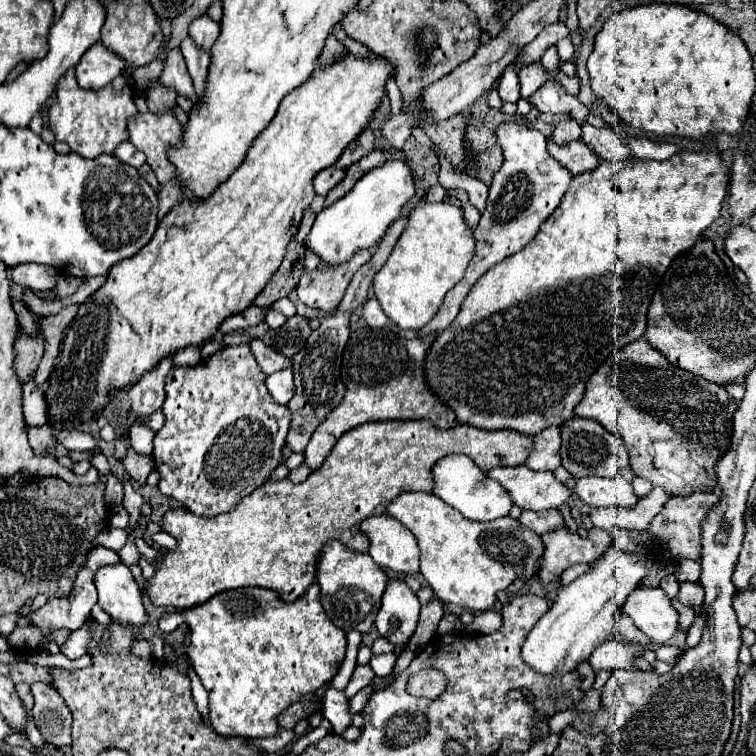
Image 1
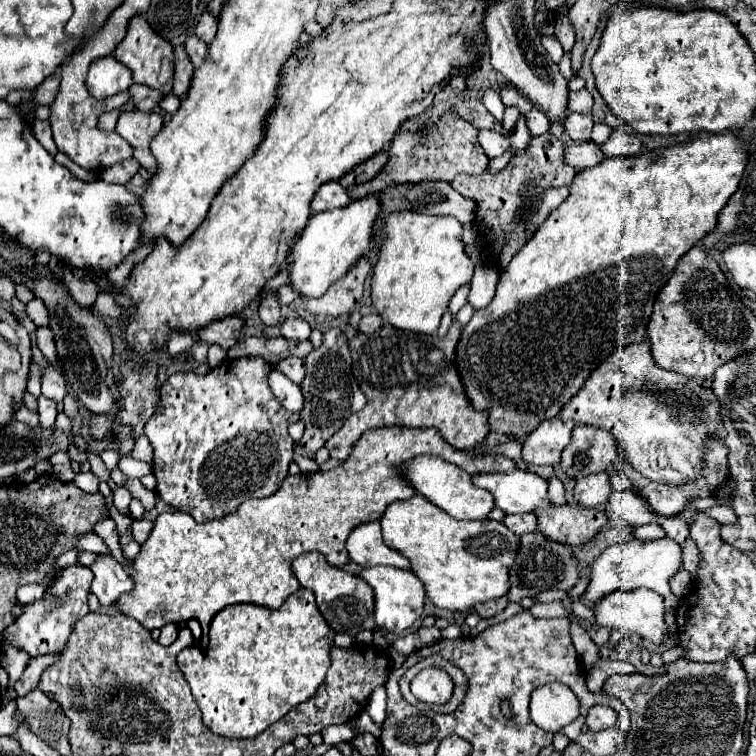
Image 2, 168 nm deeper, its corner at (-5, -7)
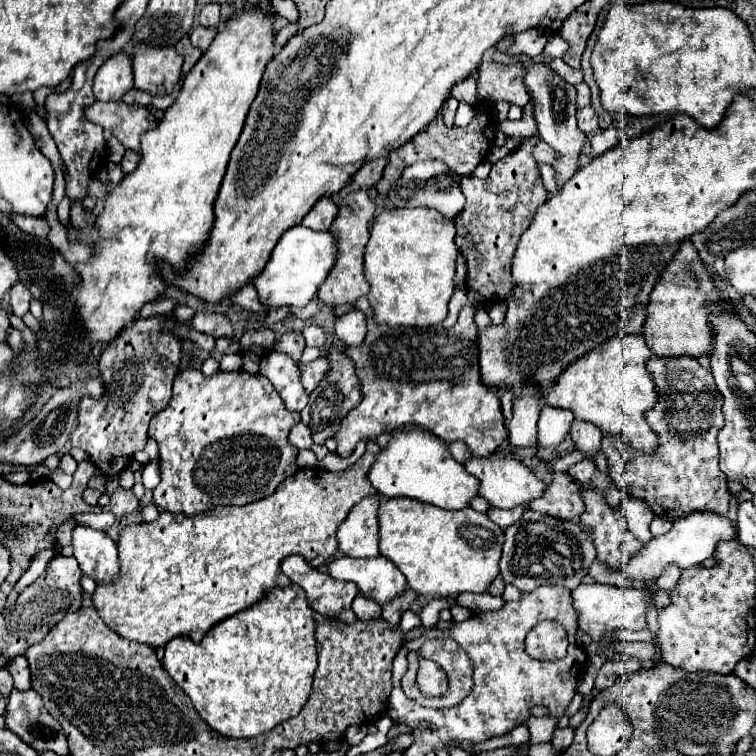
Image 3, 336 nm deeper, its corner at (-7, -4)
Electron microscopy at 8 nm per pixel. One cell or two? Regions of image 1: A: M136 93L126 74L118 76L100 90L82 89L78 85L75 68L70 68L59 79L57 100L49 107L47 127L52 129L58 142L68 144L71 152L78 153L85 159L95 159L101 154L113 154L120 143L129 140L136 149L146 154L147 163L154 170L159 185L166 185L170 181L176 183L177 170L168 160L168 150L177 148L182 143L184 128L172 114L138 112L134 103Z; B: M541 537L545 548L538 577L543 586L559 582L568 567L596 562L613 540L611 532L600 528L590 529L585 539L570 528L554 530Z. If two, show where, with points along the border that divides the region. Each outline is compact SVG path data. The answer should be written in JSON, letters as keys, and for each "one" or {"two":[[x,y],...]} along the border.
{"A":{"two":[[138,114],[127,122],[129,139]]},"B":"one"}

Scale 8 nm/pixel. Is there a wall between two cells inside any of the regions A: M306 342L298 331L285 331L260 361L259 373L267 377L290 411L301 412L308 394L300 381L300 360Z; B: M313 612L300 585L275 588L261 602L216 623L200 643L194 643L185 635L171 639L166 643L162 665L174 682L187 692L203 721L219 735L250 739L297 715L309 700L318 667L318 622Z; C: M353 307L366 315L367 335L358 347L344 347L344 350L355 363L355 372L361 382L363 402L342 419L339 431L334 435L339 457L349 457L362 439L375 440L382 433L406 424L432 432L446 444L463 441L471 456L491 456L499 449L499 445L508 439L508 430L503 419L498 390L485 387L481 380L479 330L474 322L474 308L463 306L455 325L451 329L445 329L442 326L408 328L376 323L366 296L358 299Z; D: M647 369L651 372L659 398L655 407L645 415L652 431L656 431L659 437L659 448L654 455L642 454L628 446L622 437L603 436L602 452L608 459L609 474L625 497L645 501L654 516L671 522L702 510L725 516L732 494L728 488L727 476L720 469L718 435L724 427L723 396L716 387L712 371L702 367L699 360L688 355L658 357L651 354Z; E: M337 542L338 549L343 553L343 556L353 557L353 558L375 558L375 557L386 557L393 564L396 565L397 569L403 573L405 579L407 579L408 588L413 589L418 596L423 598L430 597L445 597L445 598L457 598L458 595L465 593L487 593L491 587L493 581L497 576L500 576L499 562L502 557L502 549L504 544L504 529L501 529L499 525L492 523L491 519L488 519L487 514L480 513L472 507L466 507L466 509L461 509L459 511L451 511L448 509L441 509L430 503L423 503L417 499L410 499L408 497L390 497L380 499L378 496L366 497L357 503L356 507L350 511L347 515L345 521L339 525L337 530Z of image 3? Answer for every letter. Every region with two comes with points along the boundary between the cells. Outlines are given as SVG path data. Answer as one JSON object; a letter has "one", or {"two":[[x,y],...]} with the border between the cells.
{"A":{"two":[[271,350],[285,352],[299,364]]},"B":"one","C":"one","D":"one","E":{"two":[[381,499],[377,507],[377,543],[381,555]]}}

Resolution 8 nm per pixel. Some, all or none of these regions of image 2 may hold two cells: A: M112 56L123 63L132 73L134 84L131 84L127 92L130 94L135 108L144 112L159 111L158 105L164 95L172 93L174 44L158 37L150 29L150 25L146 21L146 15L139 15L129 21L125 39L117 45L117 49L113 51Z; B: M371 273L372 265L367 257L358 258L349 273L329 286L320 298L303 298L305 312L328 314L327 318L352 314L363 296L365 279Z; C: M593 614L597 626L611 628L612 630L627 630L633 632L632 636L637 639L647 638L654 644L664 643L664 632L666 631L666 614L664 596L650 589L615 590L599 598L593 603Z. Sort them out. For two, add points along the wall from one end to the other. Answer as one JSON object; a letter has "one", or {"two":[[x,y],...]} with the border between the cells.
{"A":{"two":[[134,83],[147,85],[163,95]]},"B":"one","C":"one"}

